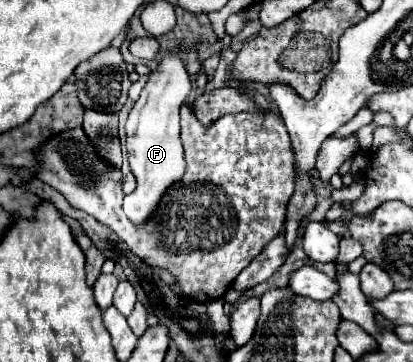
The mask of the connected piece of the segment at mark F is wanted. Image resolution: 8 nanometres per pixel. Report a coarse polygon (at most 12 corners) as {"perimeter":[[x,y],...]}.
{"perimeter":[[167,51],[127,117],[137,189],[123,211],[143,225],[185,175],[179,111],[191,89]]}

